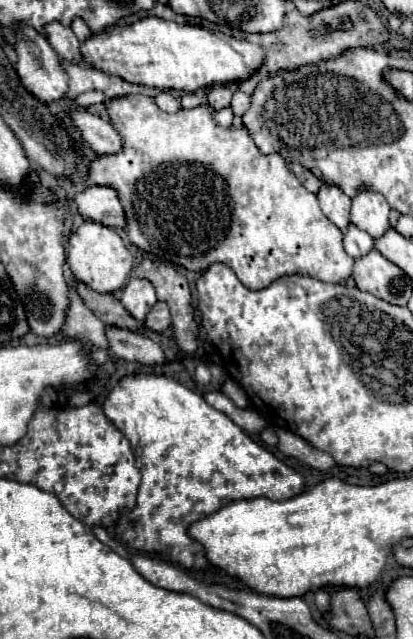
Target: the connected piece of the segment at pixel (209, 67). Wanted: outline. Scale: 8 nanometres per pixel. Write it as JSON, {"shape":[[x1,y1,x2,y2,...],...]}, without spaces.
{"shape":[[146,17,128,27,110,27,102,35,92,35,82,43,84,61,130,83,158,89,194,93,210,85,224,85,252,77,266,61,266,51,246,39,224,33,214,35,198,25,180,25,158,17]]}

